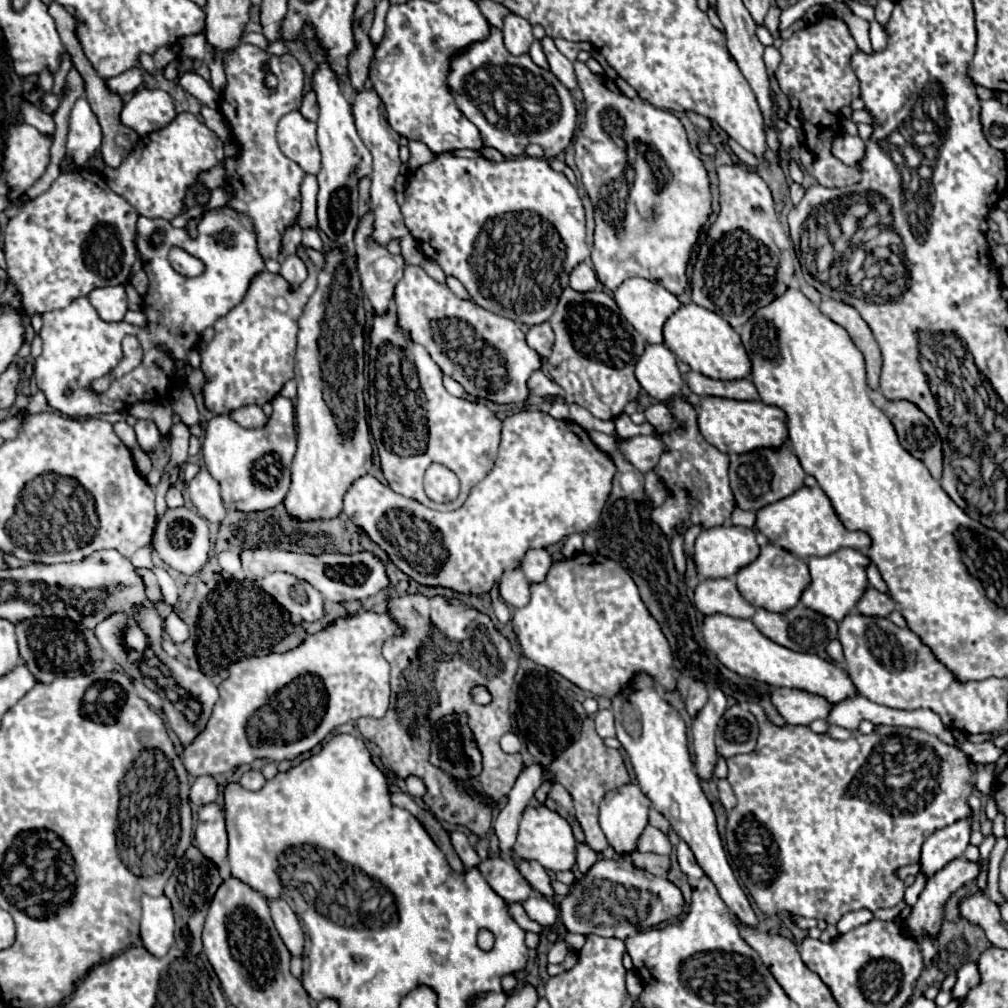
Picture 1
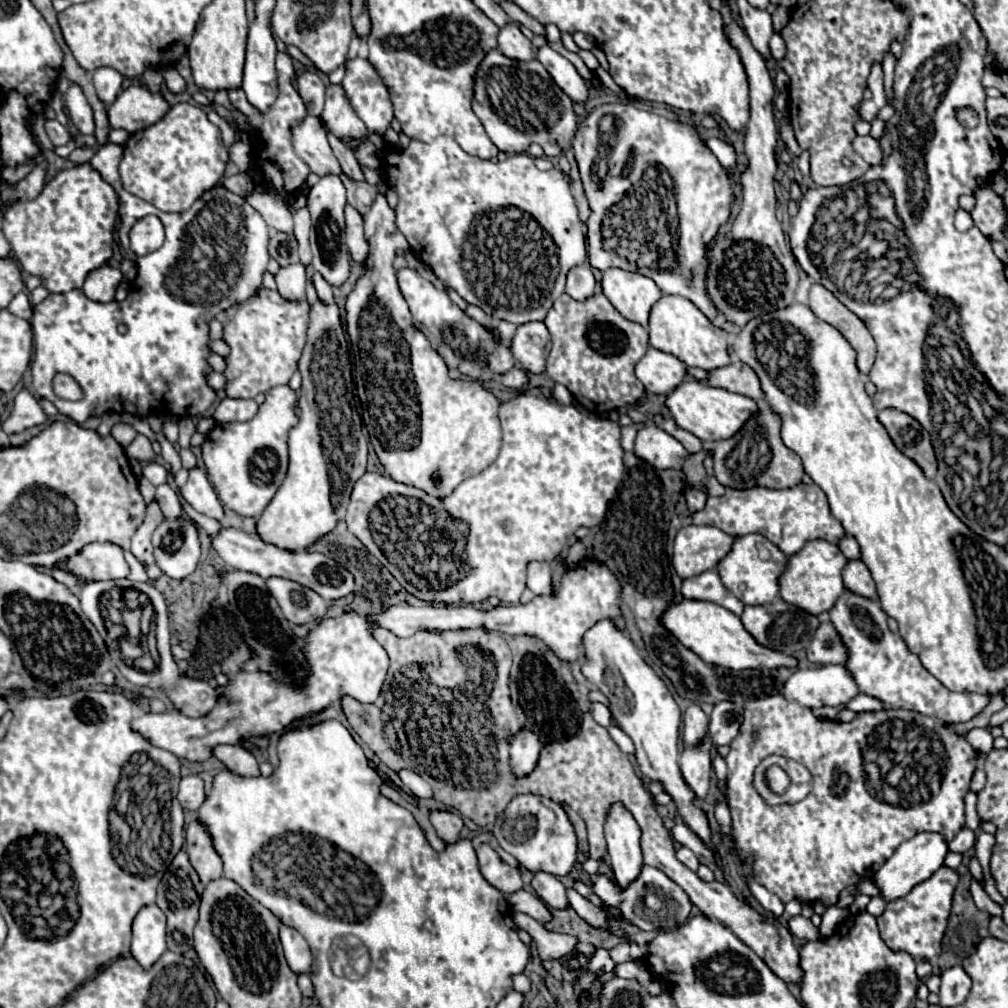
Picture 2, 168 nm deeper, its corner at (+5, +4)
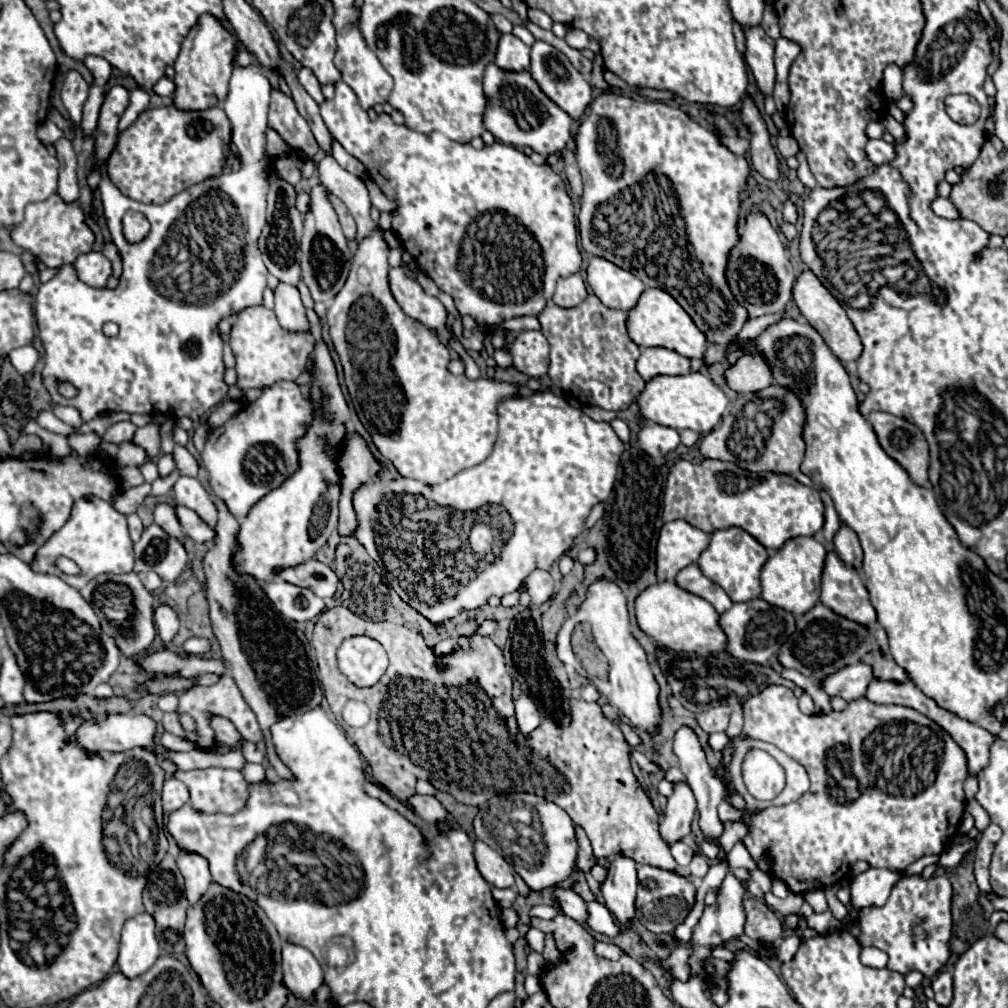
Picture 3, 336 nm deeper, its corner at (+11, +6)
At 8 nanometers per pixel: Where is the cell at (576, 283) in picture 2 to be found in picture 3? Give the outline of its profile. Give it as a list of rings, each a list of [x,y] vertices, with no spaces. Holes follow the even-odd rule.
[[[580,272],[572,274],[572,276],[566,276],[566,278],[560,278],[558,280],[558,286],[556,286],[556,294],[554,294],[554,304],[558,306],[564,306],[564,308],[572,308],[572,306],[578,306],[584,298],[586,298],[586,284],[584,284],[584,278]]]

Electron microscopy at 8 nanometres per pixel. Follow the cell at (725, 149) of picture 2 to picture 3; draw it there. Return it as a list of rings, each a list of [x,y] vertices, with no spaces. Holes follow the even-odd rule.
[[[720,136],[718,138],[720,144],[724,144],[730,152],[734,154],[746,154],[748,150],[748,140],[746,138],[738,138],[738,136]]]

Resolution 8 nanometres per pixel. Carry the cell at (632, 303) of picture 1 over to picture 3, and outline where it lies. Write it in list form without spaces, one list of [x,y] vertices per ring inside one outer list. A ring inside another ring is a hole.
[[[598,256],[590,258],[588,284],[604,306],[624,312],[630,312],[638,304],[640,294],[646,290],[644,282],[634,274]]]

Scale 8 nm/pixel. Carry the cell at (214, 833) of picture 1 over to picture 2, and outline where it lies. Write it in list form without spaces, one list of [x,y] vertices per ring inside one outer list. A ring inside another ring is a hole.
[[[198,820],[190,822],[188,826],[186,854],[204,886],[222,876],[222,860],[218,858],[210,836],[206,834],[206,826],[202,826]]]

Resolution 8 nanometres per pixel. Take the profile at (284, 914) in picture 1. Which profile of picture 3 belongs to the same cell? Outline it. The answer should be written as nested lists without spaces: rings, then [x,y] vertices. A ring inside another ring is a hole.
[[[284,944],[282,948],[282,970],[284,984],[298,998],[310,998],[310,994],[322,984],[322,968],[318,960],[296,944]]]

